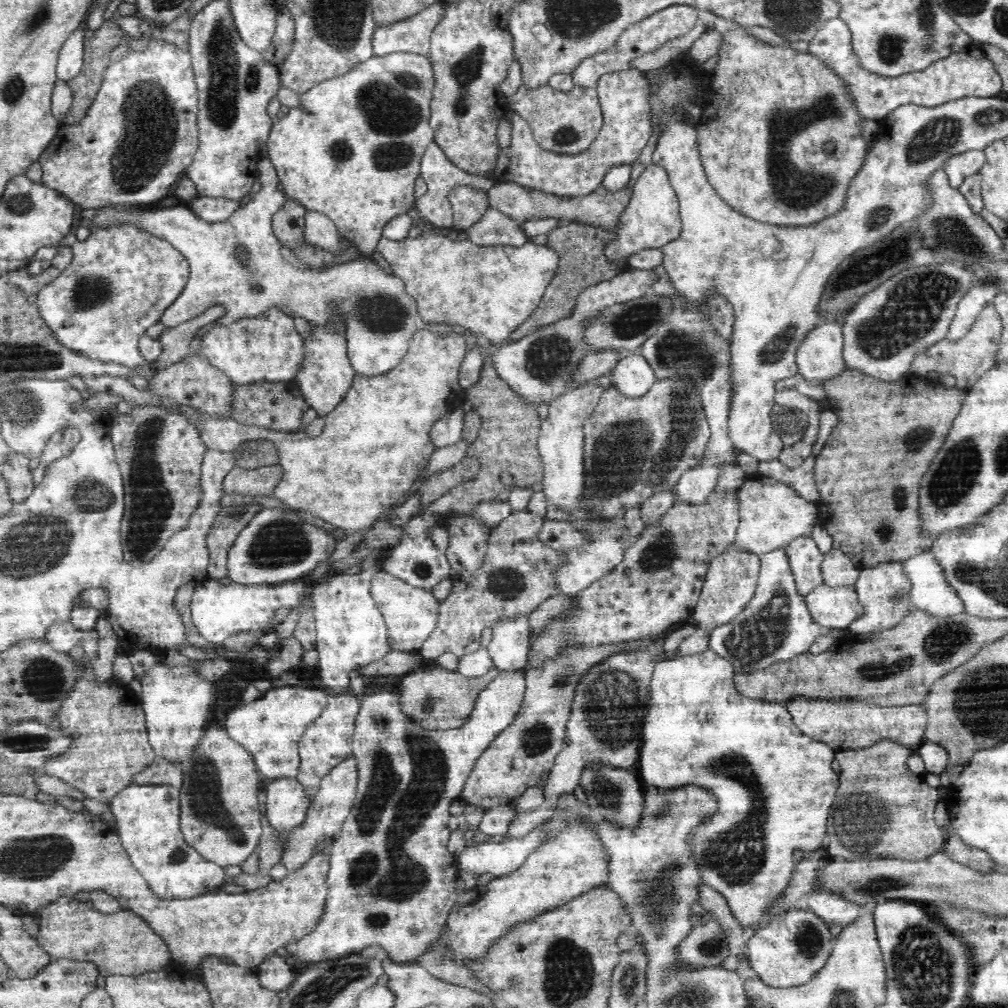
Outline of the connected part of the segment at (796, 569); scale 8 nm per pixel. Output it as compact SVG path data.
M802 536L785 547L797 591L806 596L814 587L823 584L821 564L824 553L820 552L811 537Z

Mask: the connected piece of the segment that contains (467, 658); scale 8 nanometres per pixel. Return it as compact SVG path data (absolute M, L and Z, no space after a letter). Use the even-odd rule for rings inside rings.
M486 627L482 629L480 648L472 654L467 654L459 657L459 664L457 671L468 678L476 678L484 676L494 668L494 663L490 653L488 652L488 645L493 638L493 627Z

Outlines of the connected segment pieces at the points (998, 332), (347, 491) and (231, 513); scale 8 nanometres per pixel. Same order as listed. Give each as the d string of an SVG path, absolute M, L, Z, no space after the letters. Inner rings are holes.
M988 303L980 310L975 324L970 333L960 340L940 340L938 344L930 346L926 352L922 352L914 358L911 364L910 372L919 377L927 378L928 372L939 372L940 375L950 375L956 379L955 387L962 389L972 388L990 370L995 366L995 354L998 350L998 343L1002 338L1002 322L999 312L995 309L993 303Z
M418 330L406 356L396 368L380 376L354 376L352 387L346 392L344 400L328 416L323 417L325 428L320 436L310 437L302 434L302 430L296 433L266 430L242 424L236 417L206 415L190 406L184 406L181 413L192 425L197 426L201 440L208 449L233 451L245 441L257 439L274 443L278 447L278 465L282 466L282 478L271 494L291 511L308 512L337 528L343 528L346 535L354 534L371 529L386 510L404 500L404 496L408 496L412 490L414 480L426 468L431 454L437 449L430 439L432 426L442 415L460 408L467 400L467 391L459 383L459 370L466 352L467 344L462 335L453 332L444 338L430 330Z
M262 506L224 507L208 531L209 565L207 574L218 579L227 576L227 558L234 540L247 524L262 510Z

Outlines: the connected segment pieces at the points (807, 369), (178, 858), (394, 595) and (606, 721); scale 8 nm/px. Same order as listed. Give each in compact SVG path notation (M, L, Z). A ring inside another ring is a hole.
M834 320L825 322L803 340L797 350L797 367L807 381L828 380L846 370L843 333Z
M166 784L132 785L113 796L109 805L111 820L117 822L115 829L129 854L131 863L148 882L152 892L162 900L191 899L206 893L221 892L219 887L225 884L226 874L223 867L204 860L200 853L185 841L180 826L180 791L181 789Z
M383 570L376 576L372 576L370 593L383 614L391 650L419 651L422 644L430 638L430 634L436 630L438 616L440 616L441 604L431 589L410 586L407 582Z
M664 639L638 647L636 651L617 652L585 672L571 704L565 748L558 754L545 784L545 802L534 811L516 814L508 826L509 836L494 835L490 840L499 843L506 838L522 838L532 829L554 820L558 816L558 799L572 795L571 792L580 784L585 766L590 763L636 771L638 744L642 744L643 722L648 710L650 680L654 666L662 660L666 660Z

